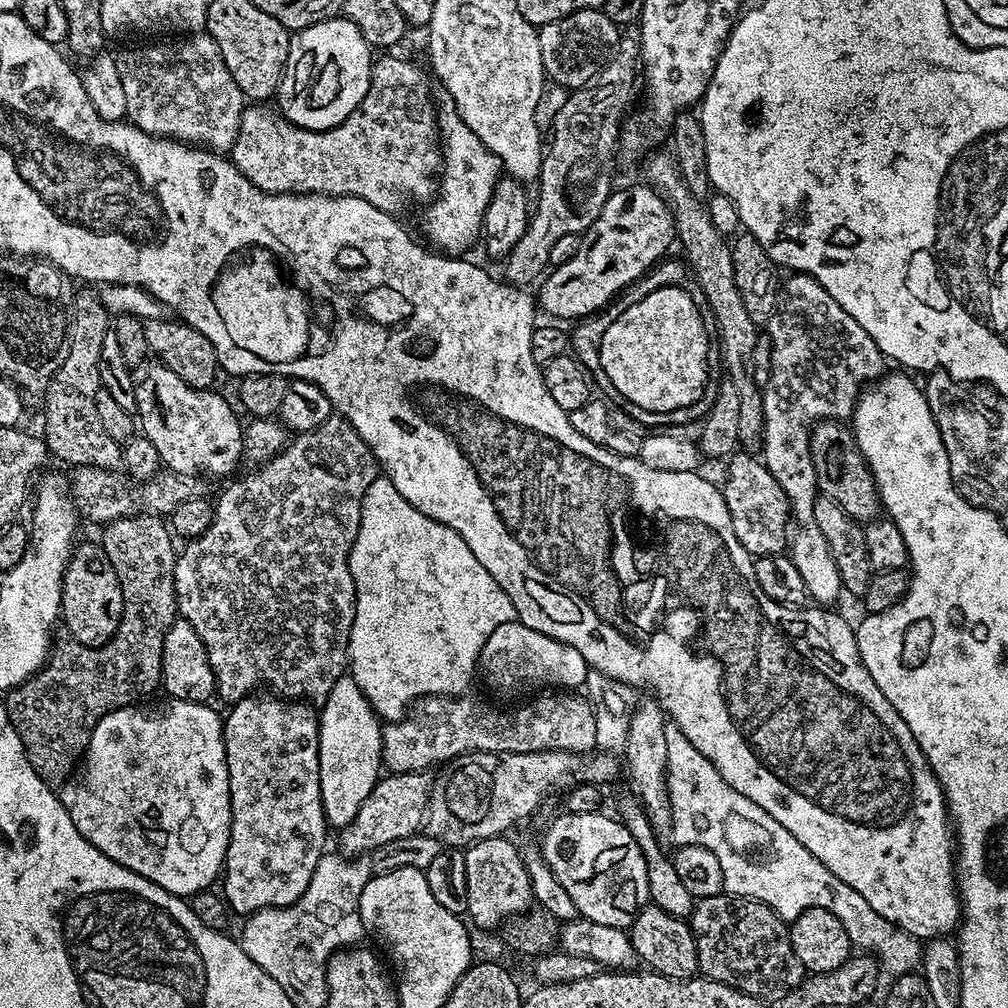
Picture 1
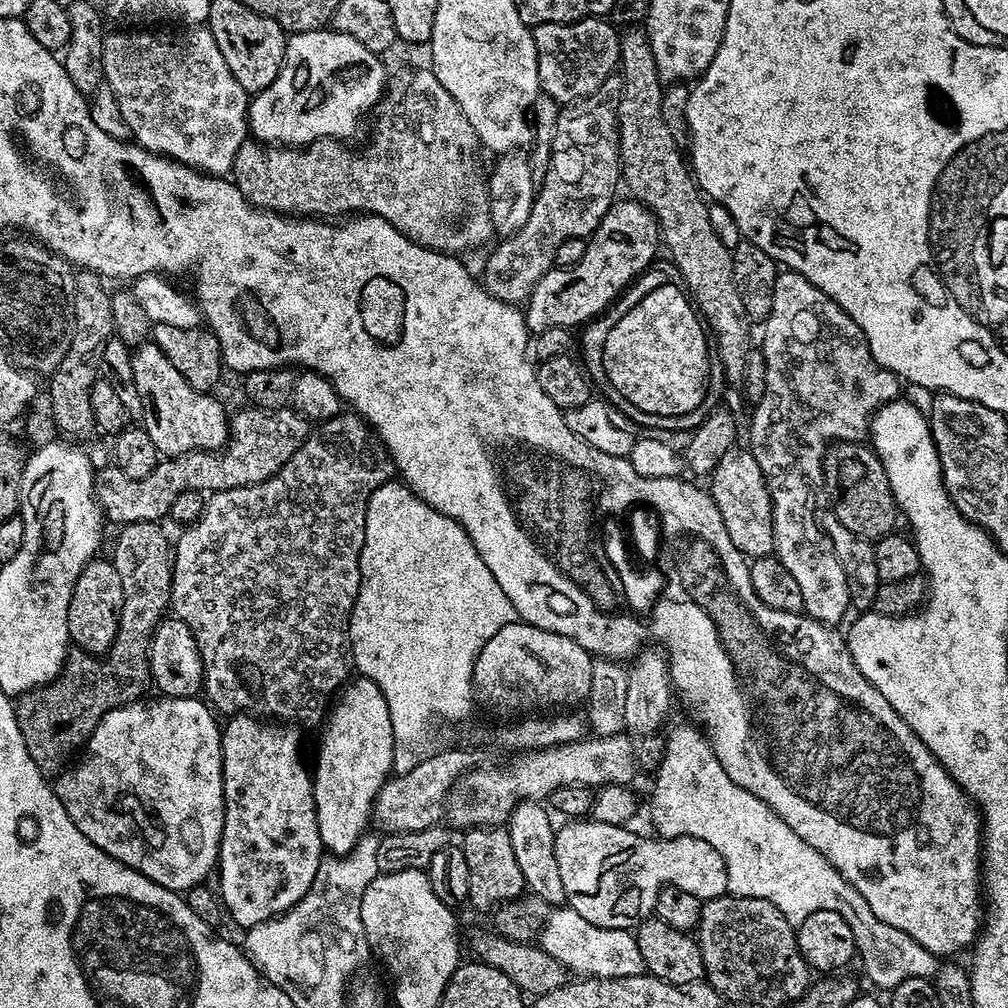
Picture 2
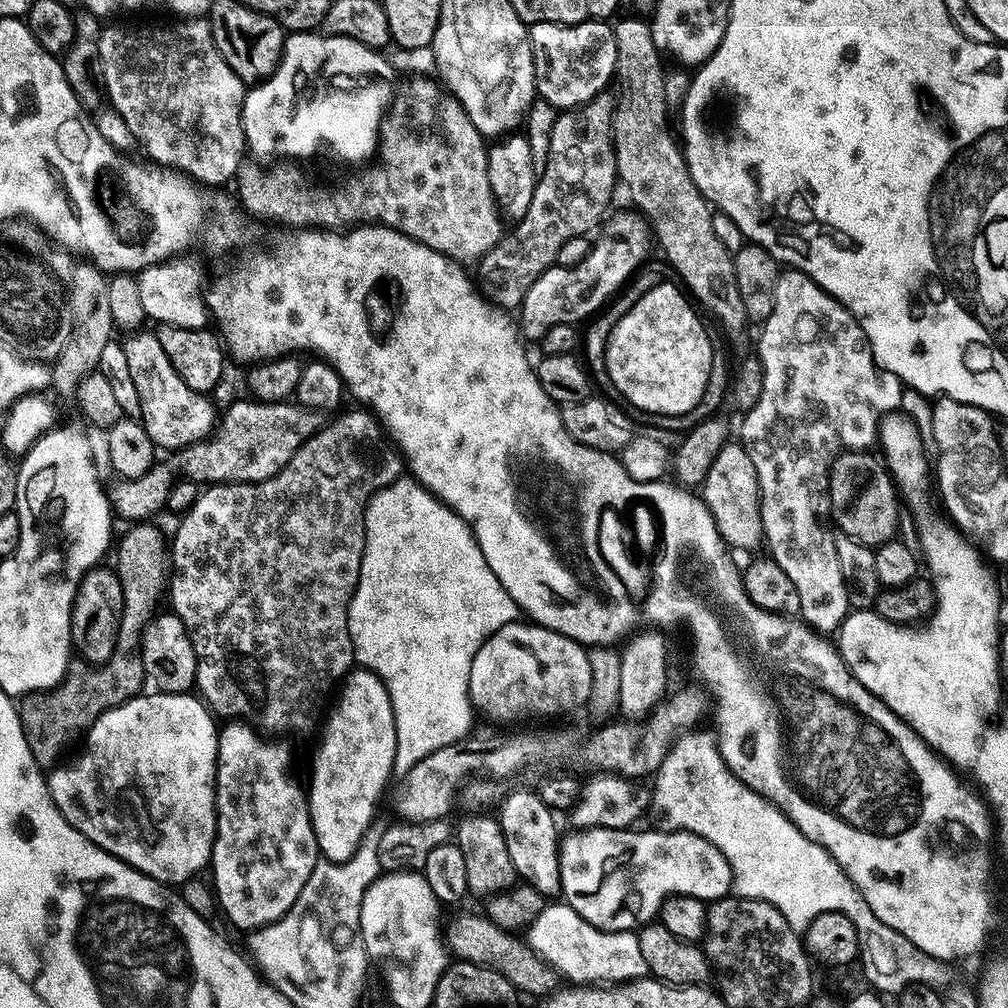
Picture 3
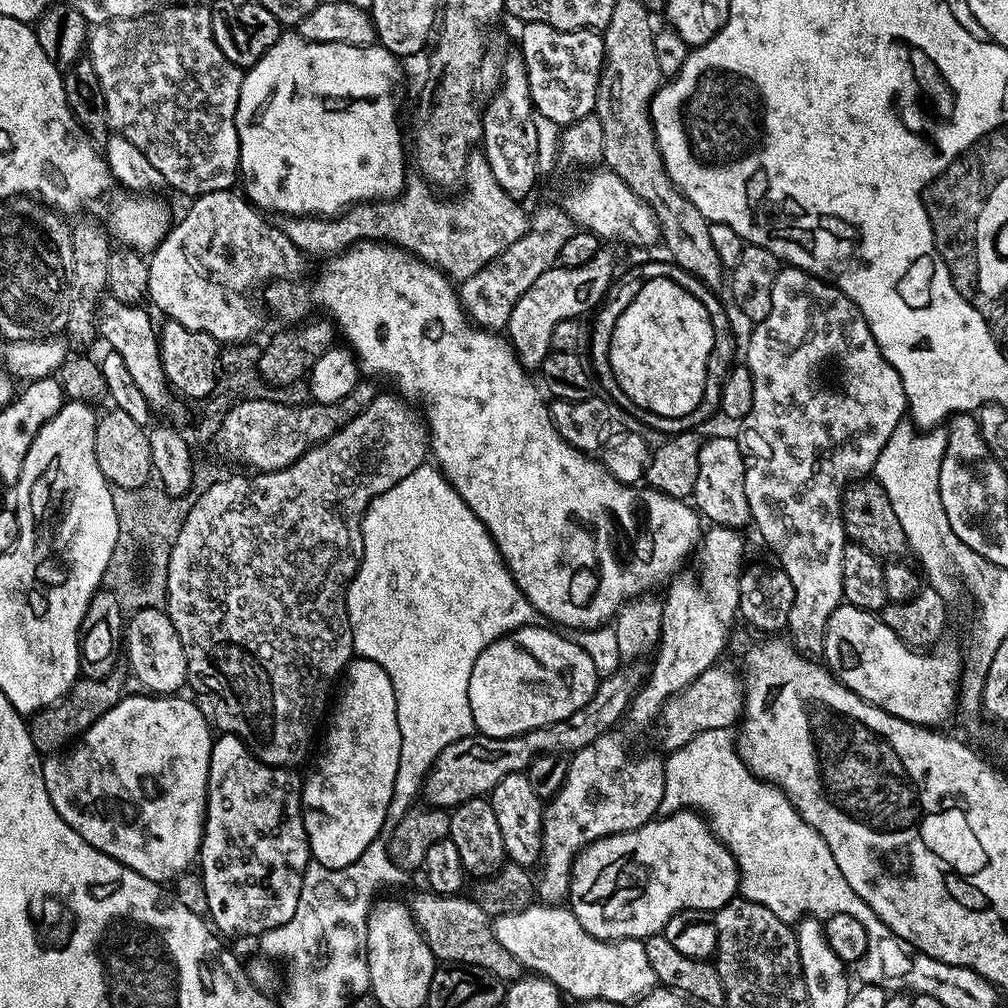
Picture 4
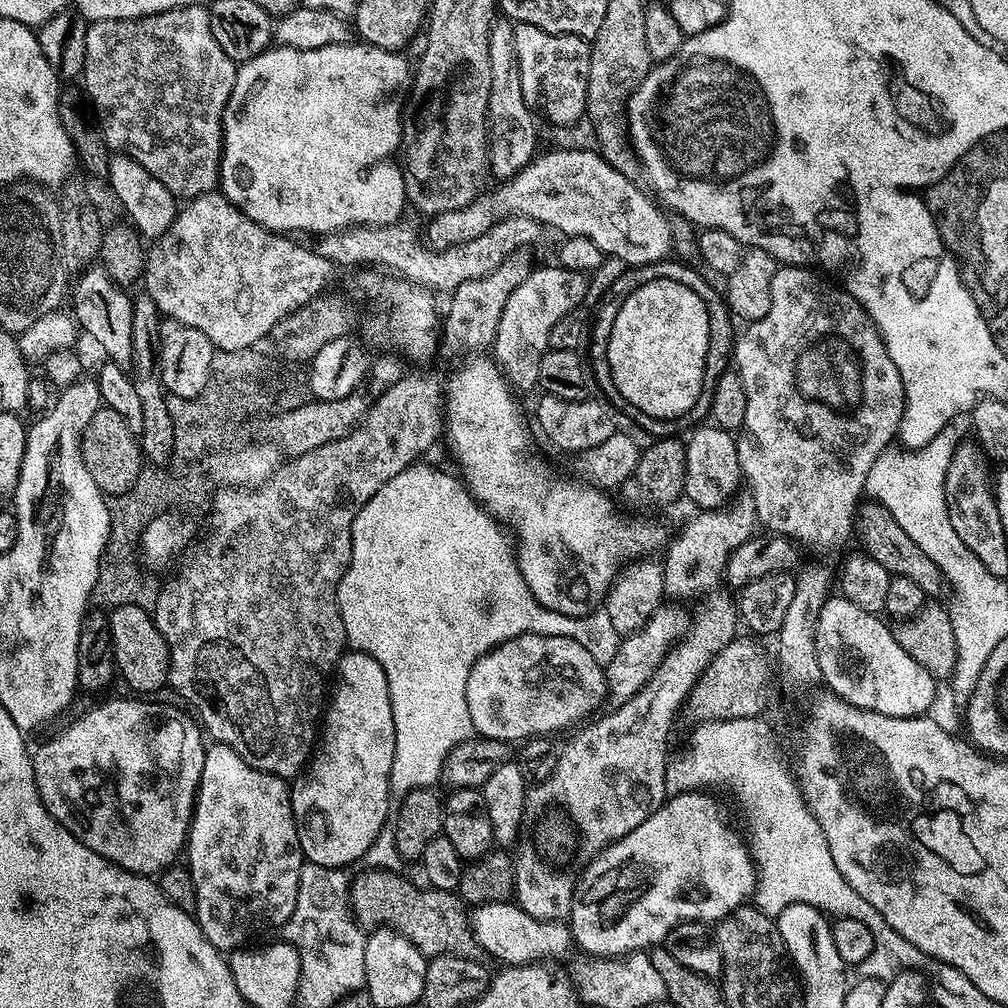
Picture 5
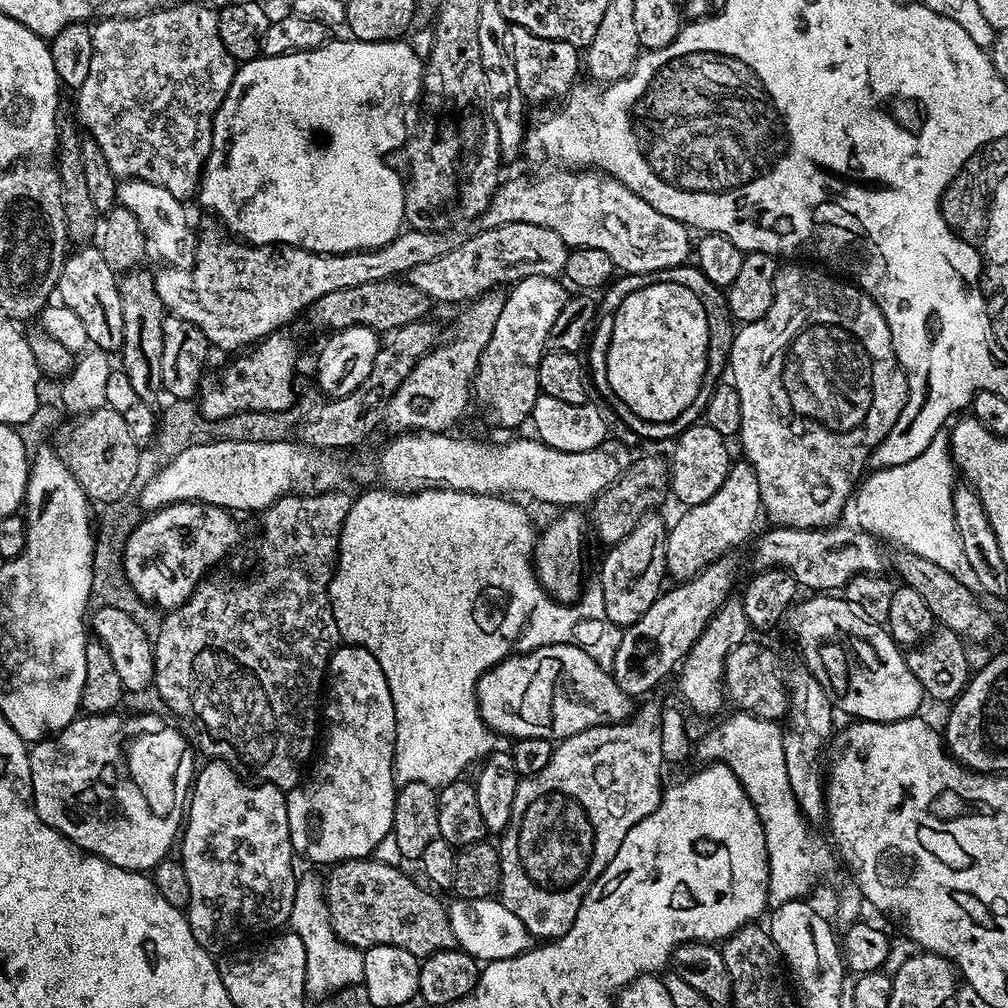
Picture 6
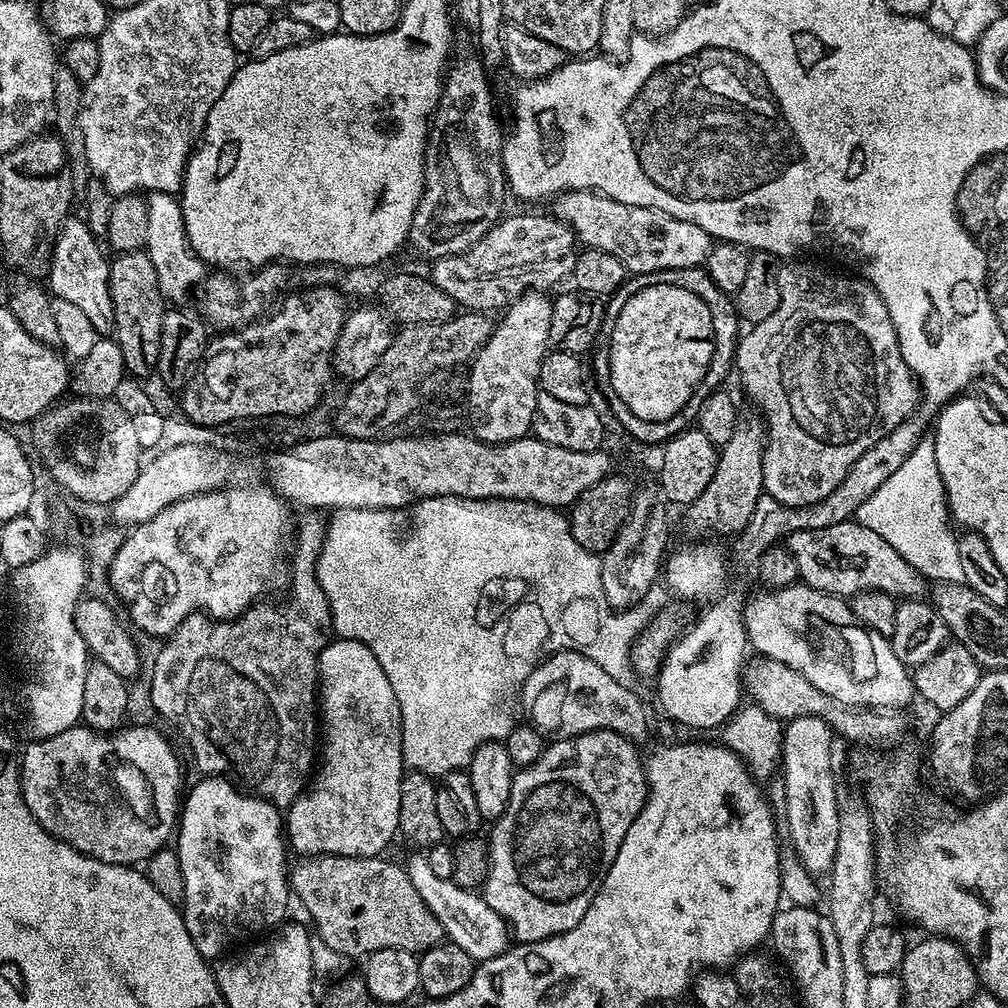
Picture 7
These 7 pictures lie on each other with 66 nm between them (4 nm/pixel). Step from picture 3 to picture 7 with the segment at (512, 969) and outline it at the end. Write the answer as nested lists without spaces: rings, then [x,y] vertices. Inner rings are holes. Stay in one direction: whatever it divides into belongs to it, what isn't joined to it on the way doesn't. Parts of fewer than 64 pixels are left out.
[[[304,856],[300,858],[297,864],[293,863],[290,868],[290,888],[296,896],[300,899],[302,907],[308,911],[308,916],[312,919],[311,927],[316,927],[315,935],[323,941],[326,946],[330,946],[330,950],[338,950],[338,954],[342,954],[345,958],[352,958],[352,956],[360,956],[359,958],[367,957],[370,952],[377,952],[378,950],[406,950],[413,954],[425,952],[427,948],[434,947],[435,944],[441,943],[445,939],[445,932],[443,926],[438,922],[438,918],[430,912],[430,907],[426,906],[426,902],[422,900],[421,895],[414,890],[414,885],[407,877],[407,870],[404,866],[395,864],[392,860],[384,860],[380,856]]]

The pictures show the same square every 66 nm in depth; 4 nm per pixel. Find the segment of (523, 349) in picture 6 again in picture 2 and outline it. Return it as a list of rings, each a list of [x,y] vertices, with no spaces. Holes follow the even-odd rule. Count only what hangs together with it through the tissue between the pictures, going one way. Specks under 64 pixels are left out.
[[[617,199],[592,233],[580,261],[569,268],[553,267],[548,288],[546,284],[528,295],[523,313],[529,333],[535,334],[550,326],[572,328],[588,324],[655,261],[652,259],[656,256],[656,247],[659,249],[661,244],[660,226],[651,210],[638,200]]]

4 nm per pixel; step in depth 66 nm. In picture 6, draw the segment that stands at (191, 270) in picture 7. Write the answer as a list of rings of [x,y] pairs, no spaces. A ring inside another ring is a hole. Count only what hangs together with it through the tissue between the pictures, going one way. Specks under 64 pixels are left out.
[[[121,179],[116,185],[116,198],[119,207],[130,210],[134,218],[138,218],[138,226],[142,226],[142,238],[146,238],[146,257],[149,261],[161,260],[159,263],[173,268],[191,268],[196,260],[197,233],[192,233],[192,224],[188,221],[185,201],[174,198],[170,190],[162,190],[162,186],[136,179]]]

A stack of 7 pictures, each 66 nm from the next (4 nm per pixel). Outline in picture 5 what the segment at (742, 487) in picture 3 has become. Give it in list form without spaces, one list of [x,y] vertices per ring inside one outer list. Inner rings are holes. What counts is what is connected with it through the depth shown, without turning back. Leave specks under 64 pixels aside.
[[[700,426],[687,437],[684,496],[700,510],[723,508],[737,495],[742,484],[738,462],[738,440],[731,431],[717,426]],[[693,435],[693,436],[692,436]],[[692,436],[692,437],[691,437]],[[740,484],[740,486],[739,486]],[[737,487],[737,488],[736,488]]]

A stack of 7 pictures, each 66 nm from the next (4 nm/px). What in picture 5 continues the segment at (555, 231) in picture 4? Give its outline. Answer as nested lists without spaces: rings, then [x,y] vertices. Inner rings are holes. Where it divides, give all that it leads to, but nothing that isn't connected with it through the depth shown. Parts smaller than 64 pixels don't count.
[[[520,252],[514,256],[508,256],[493,270],[477,280],[464,282],[450,294],[452,300],[448,304],[448,317],[445,315],[442,320],[442,348],[452,356],[464,356],[469,354],[480,354],[483,350],[491,349],[492,343],[496,341],[498,334],[498,322],[502,322],[502,310],[506,310],[506,302],[510,294],[526,282],[531,275],[534,261],[527,253]]]

